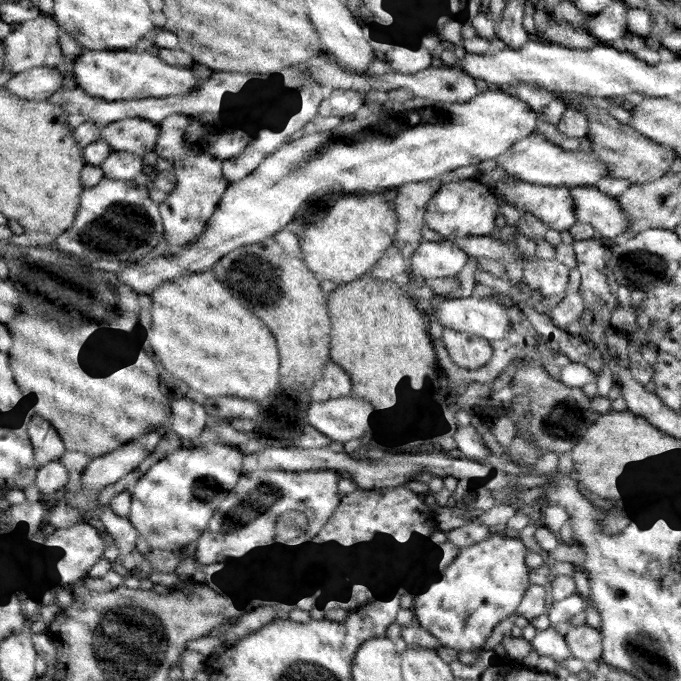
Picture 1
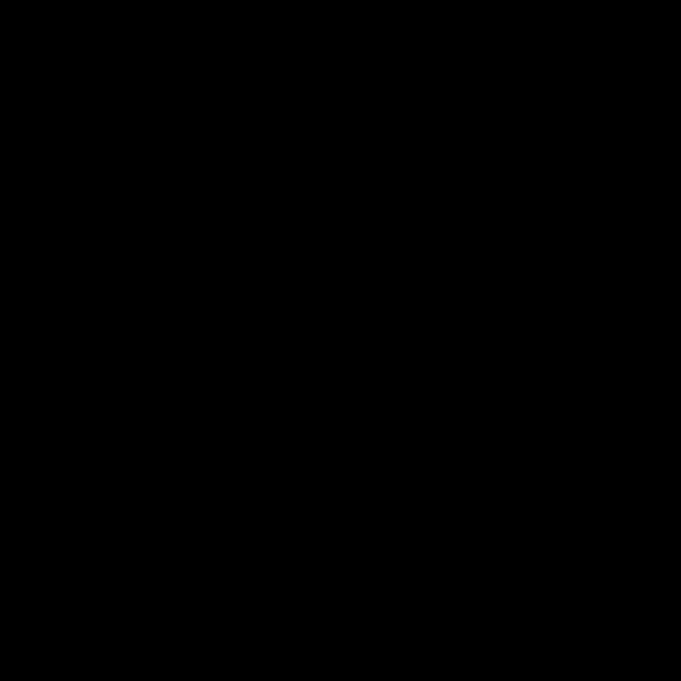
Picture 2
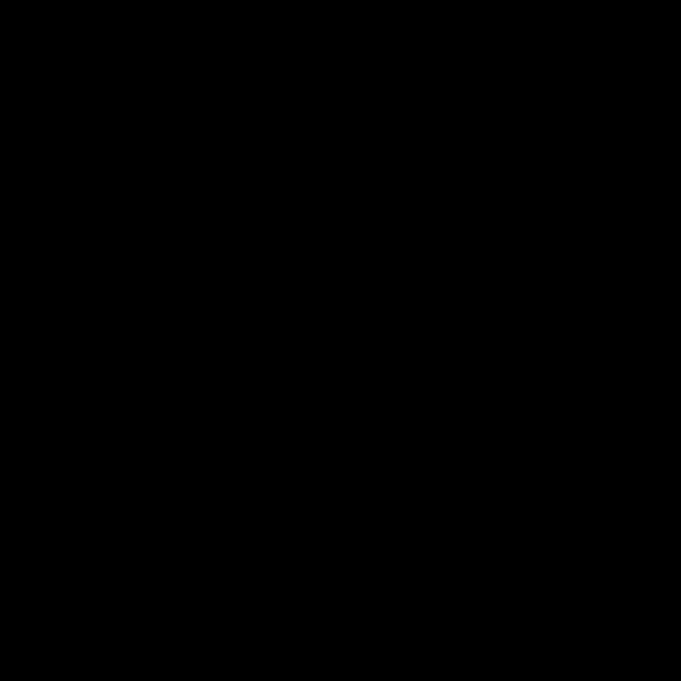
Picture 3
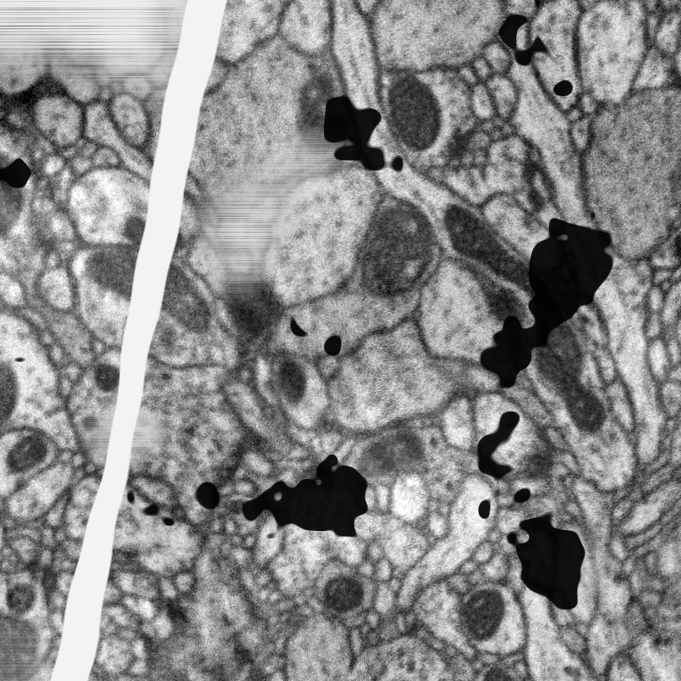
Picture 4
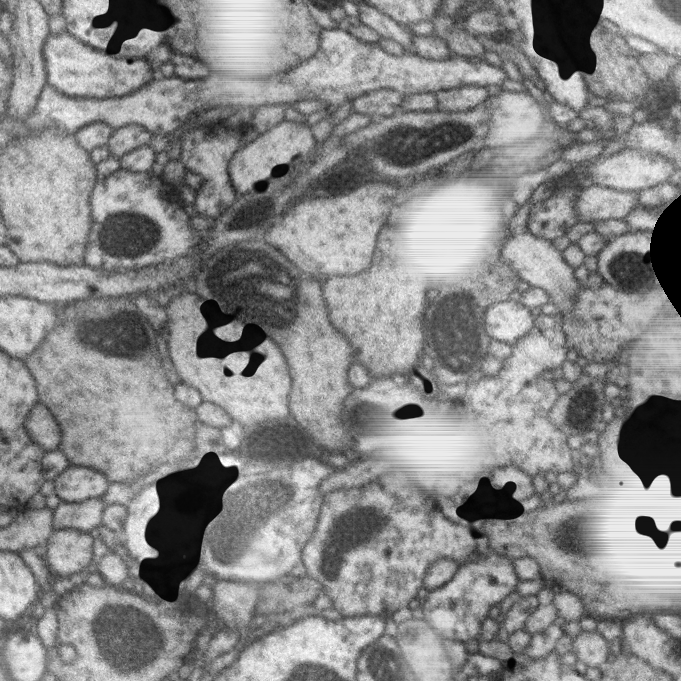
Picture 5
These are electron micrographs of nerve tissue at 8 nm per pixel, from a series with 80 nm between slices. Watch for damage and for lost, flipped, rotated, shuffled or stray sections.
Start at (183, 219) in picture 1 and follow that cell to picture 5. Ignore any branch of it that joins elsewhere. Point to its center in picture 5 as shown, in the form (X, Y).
(206, 151)

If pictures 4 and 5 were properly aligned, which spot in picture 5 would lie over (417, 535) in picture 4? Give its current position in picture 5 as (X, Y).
(540, 320)

